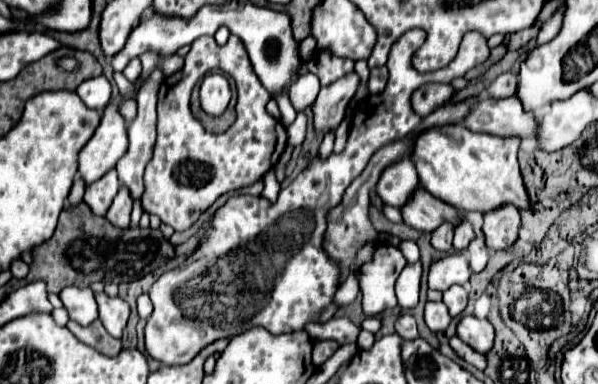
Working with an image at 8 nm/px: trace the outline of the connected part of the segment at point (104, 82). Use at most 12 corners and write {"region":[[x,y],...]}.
{"region":[[104,74],[84,80],[76,94],[88,108],[104,110],[112,84]]}

